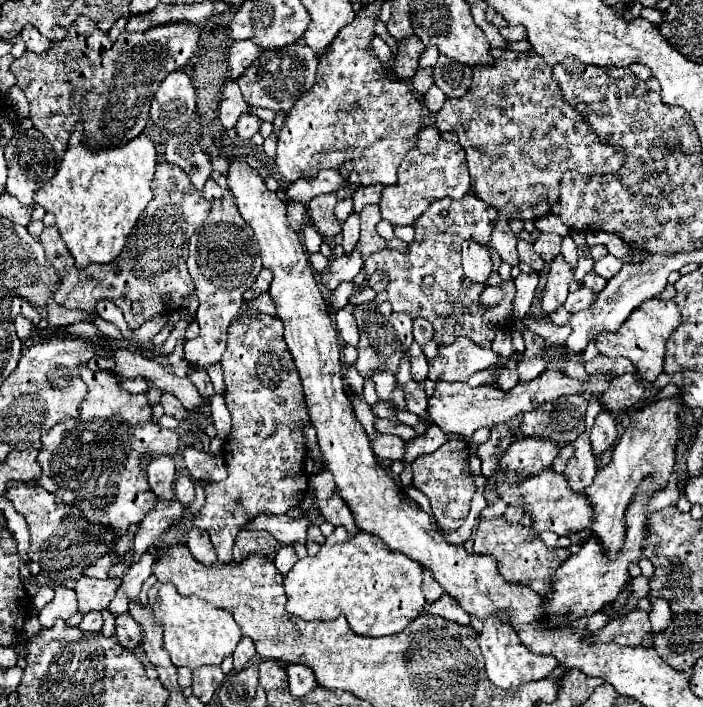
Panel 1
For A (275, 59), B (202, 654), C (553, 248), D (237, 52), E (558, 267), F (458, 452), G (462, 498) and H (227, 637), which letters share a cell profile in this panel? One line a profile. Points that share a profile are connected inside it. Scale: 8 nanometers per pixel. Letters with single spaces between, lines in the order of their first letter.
A
B H
C
D
E
F G

